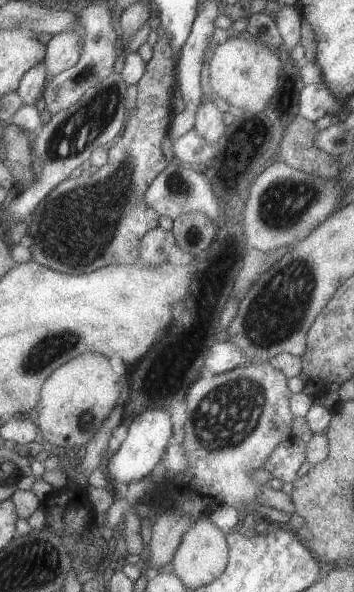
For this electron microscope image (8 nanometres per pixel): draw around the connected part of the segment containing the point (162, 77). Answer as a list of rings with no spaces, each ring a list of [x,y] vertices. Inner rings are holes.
[[[161,25],[155,28],[158,39],[157,42],[152,44],[152,55],[149,61],[146,62],[144,66],[143,76],[136,82],[137,94],[136,94],[136,105],[132,111],[127,112],[126,121],[124,122],[124,127],[122,132],[117,136],[117,138],[108,146],[109,155],[105,164],[102,164],[95,173],[91,173],[87,177],[80,175],[79,177],[69,177],[61,181],[55,186],[47,195],[41,199],[35,206],[30,218],[30,225],[27,226],[26,232],[29,237],[31,237],[30,253],[32,255],[32,260],[41,266],[51,268],[60,273],[65,273],[68,275],[86,275],[94,270],[101,267],[106,267],[109,265],[128,265],[131,263],[137,263],[139,258],[139,243],[141,237],[149,232],[152,228],[158,226],[158,214],[148,207],[148,204],[144,201],[144,194],[149,186],[149,183],[159,174],[165,166],[167,166],[166,158],[164,152],[162,151],[162,144],[167,139],[168,128],[170,127],[171,119],[173,118],[172,106],[170,103],[172,87],[176,86],[176,58],[174,57],[174,50],[170,47],[169,37],[163,30]]]

